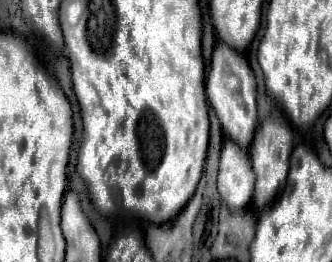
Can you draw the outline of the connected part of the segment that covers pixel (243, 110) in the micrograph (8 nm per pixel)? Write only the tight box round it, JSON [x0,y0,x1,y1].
[206,41,258,149]

